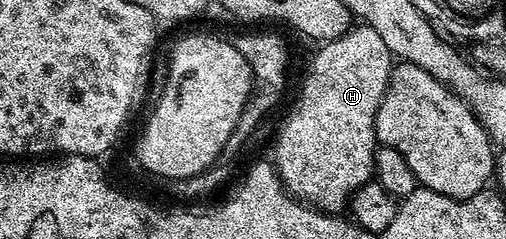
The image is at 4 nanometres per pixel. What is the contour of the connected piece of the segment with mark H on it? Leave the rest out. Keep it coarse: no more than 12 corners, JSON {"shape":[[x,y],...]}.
{"shape":[[324,41],[277,136],[290,196],[346,211],[374,179],[395,58]]}

